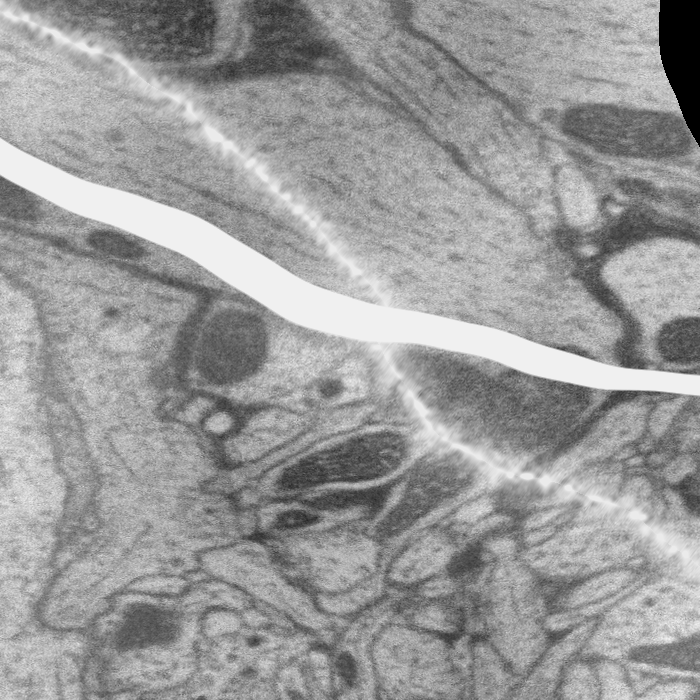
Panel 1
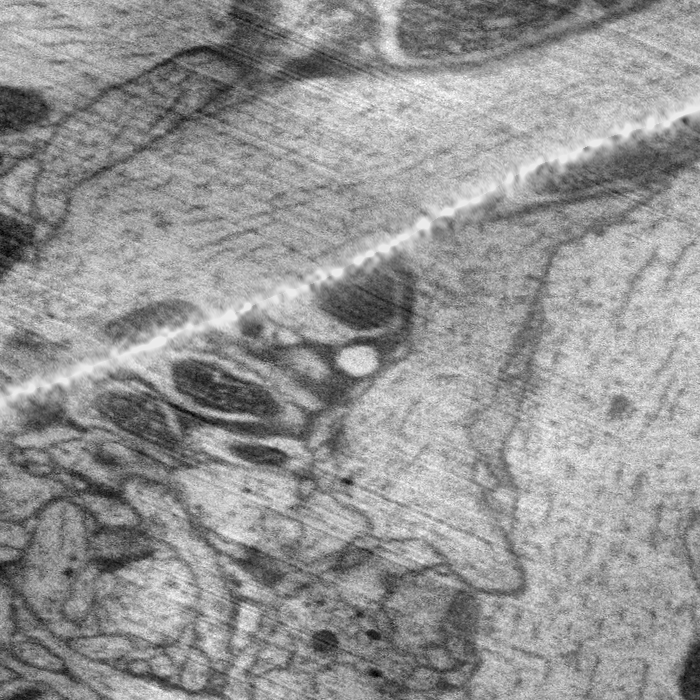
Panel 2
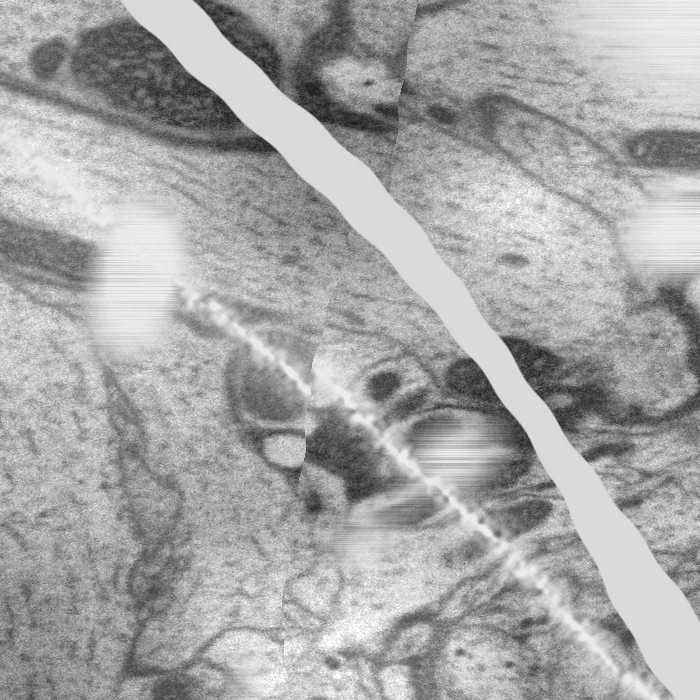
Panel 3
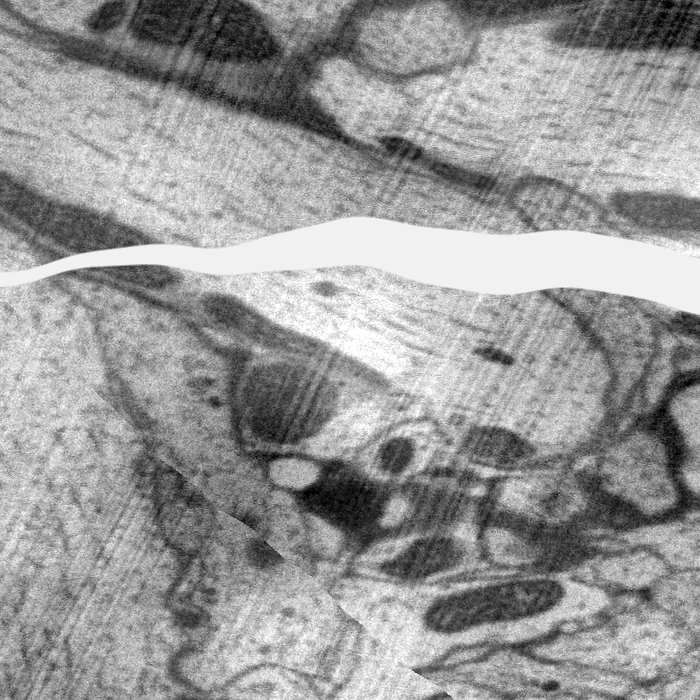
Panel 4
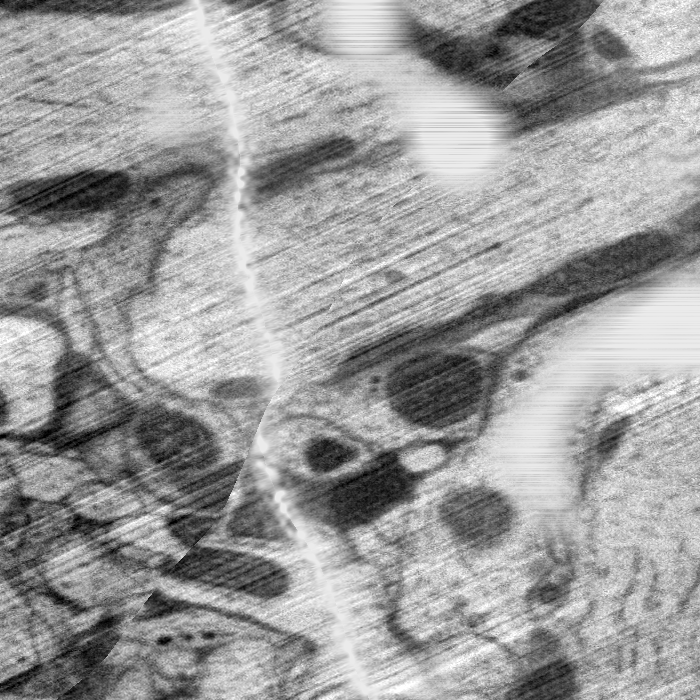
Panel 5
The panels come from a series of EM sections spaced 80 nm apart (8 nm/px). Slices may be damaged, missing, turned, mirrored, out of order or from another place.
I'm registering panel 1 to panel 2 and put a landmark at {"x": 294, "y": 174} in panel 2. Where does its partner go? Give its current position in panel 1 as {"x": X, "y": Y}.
{"x": 301, "y": 176}

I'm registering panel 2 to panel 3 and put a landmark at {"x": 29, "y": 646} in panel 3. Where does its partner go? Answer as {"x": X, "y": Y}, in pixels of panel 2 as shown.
{"x": 610, "y": 556}

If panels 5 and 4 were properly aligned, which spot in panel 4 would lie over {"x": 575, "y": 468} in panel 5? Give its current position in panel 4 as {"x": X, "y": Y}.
{"x": 168, "y": 500}

